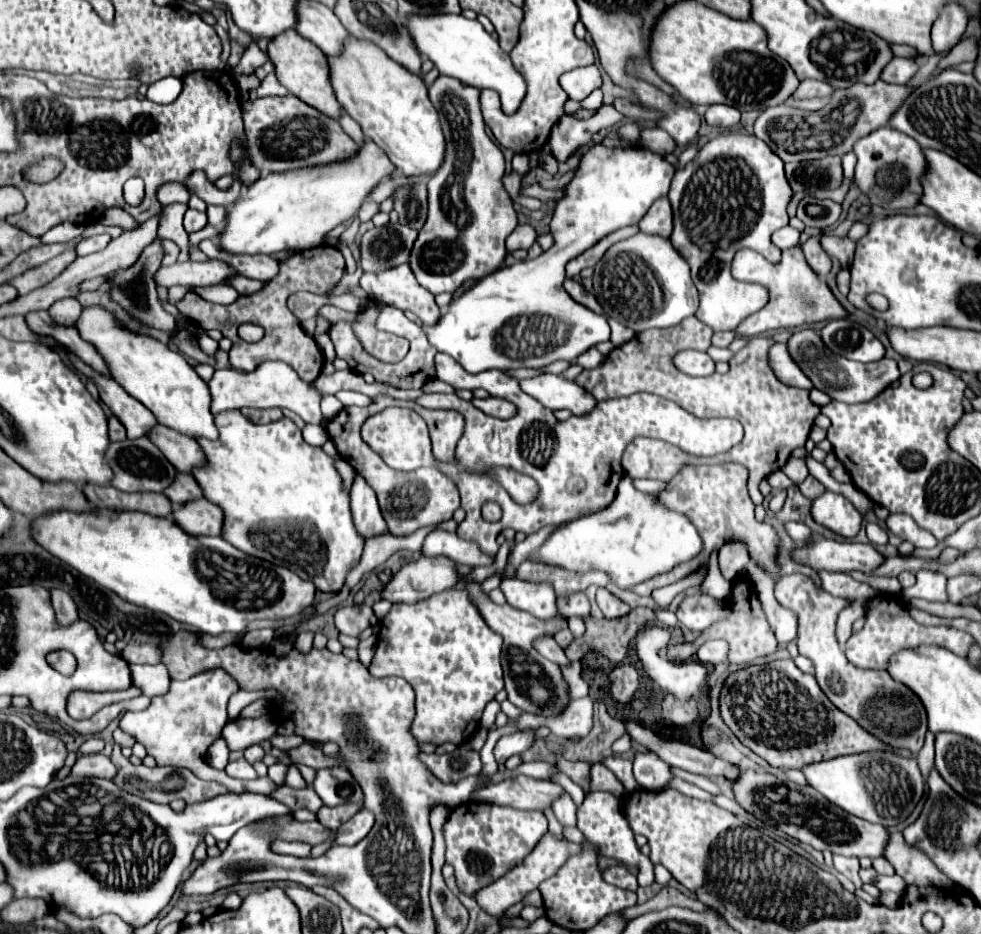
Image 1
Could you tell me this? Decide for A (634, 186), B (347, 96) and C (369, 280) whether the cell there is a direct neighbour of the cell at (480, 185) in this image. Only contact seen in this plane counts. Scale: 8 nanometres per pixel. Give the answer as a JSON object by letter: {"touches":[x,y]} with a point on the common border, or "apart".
{"A":{"touches":[489,274]},"B":{"touches":[441,130]},"C":{"touches":[418,282]}}

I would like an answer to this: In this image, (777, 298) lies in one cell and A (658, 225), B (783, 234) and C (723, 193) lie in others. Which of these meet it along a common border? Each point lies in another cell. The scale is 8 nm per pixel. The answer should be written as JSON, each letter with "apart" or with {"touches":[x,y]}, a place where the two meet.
{"A":"apart","B":{"touches":[791,247]},"C":{"touches":[750,282]}}

